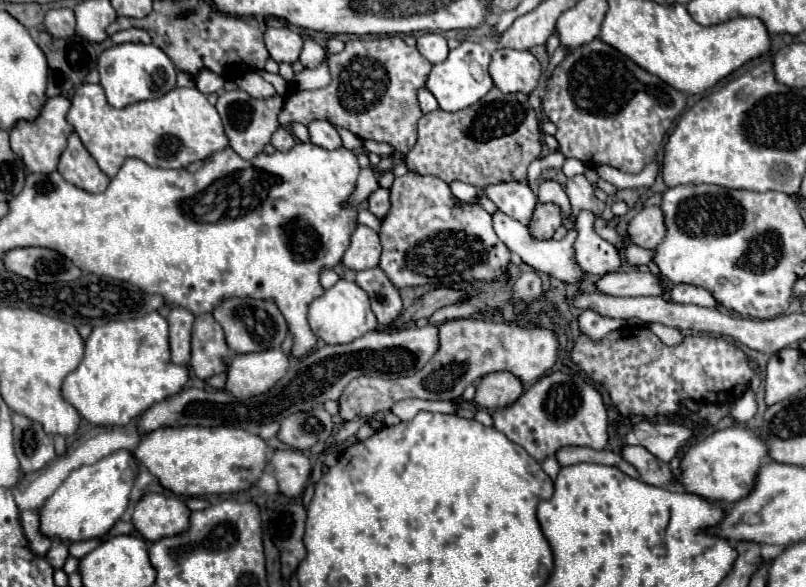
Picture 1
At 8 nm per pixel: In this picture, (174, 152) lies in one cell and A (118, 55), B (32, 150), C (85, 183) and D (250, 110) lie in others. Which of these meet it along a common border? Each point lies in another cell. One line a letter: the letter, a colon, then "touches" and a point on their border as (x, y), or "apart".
A: touches (131, 103)
B: touches (67, 114)
C: touches (91, 155)
D: touches (222, 124)

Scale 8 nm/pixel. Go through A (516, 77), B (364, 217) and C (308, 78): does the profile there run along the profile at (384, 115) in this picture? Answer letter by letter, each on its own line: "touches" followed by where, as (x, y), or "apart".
A: apart
B: apart
C: touches (318, 87)

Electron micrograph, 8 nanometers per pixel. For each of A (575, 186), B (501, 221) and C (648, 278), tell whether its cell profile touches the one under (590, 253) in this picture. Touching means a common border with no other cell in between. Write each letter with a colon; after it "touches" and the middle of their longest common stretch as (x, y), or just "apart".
A: touches (581, 212)
B: touches (574, 251)
C: touches (609, 273)

